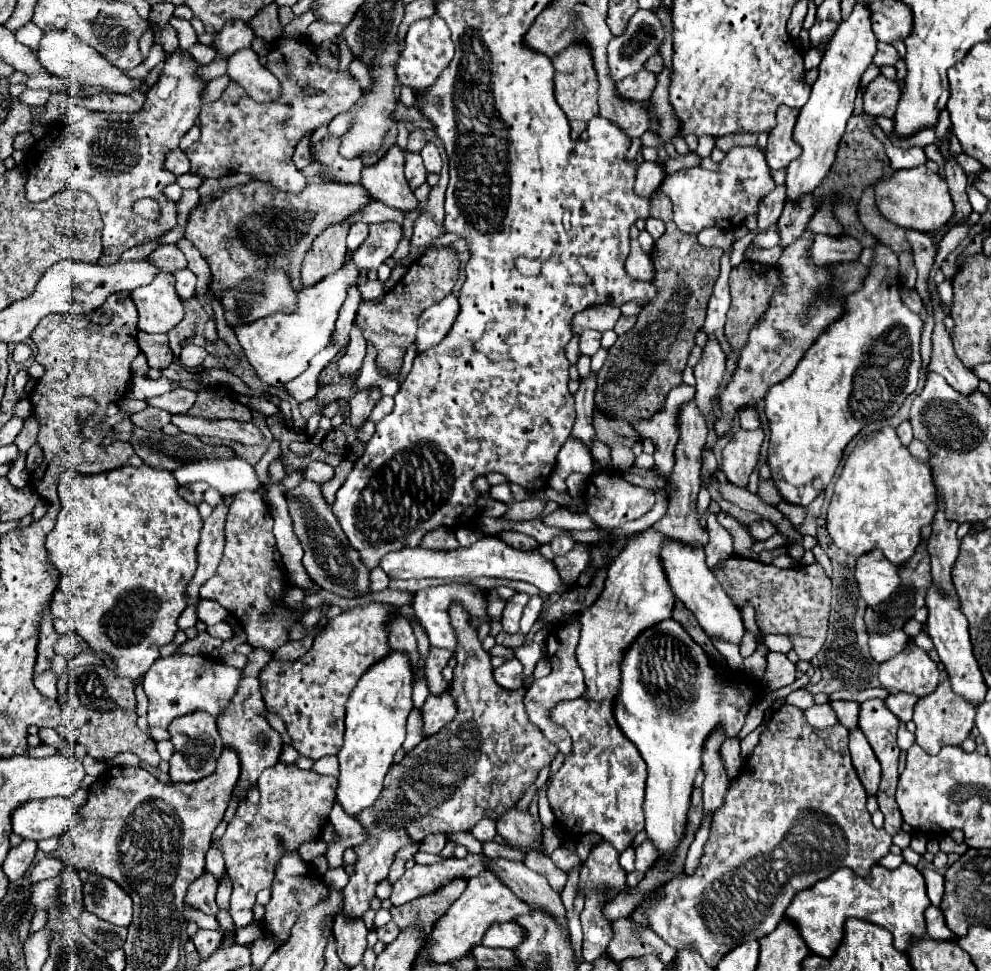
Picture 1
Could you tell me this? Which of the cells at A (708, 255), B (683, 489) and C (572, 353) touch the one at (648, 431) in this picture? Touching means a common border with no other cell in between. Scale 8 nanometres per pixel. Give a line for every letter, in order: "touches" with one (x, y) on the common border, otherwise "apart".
A: touches (661, 410)
B: touches (676, 443)
C: apart

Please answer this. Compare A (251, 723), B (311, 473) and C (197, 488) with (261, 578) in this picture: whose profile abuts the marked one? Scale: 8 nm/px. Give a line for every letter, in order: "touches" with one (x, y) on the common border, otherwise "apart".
A: touches (264, 648)
B: apart
C: apart

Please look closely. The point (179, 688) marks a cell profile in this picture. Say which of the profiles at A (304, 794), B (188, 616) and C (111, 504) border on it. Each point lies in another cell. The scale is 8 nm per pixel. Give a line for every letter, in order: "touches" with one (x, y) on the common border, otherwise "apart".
A: apart
B: apart
C: touches (149, 668)

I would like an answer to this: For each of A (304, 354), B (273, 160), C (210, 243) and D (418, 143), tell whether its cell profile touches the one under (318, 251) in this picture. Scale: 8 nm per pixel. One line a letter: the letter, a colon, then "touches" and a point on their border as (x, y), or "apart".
A: touches (323, 278)
B: apart
C: touches (311, 246)
D: apart

